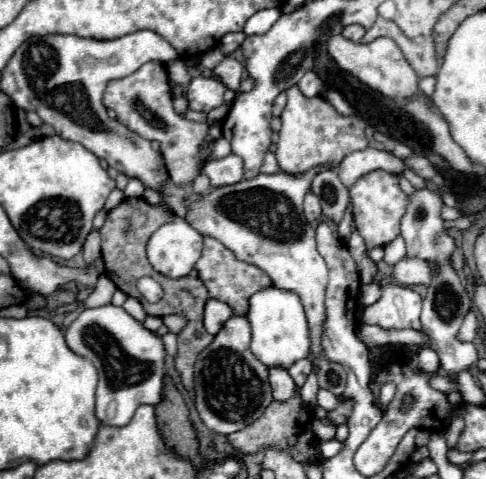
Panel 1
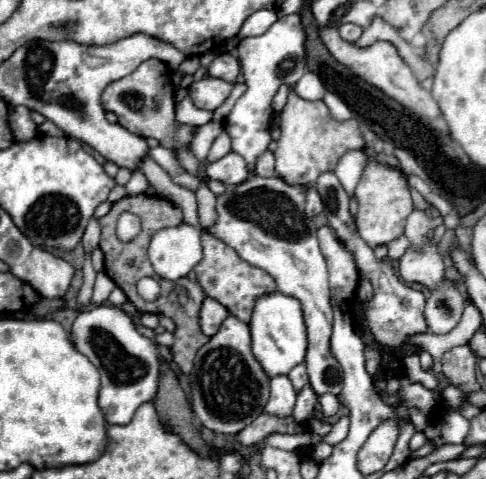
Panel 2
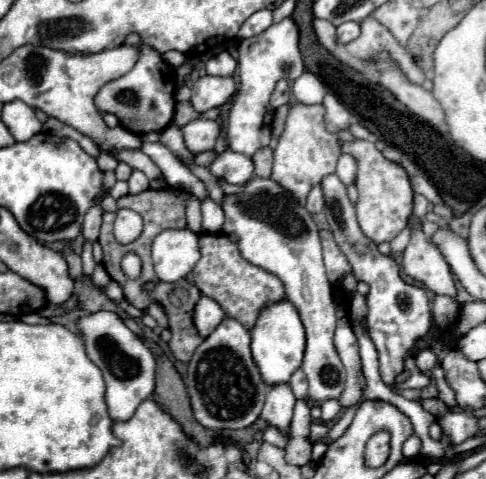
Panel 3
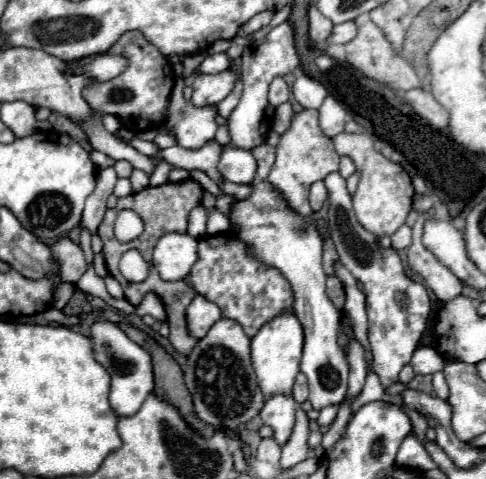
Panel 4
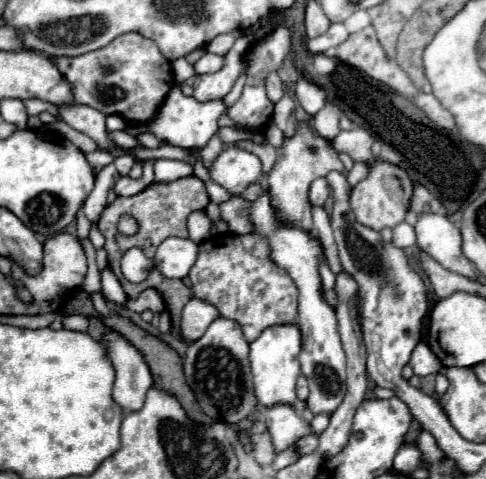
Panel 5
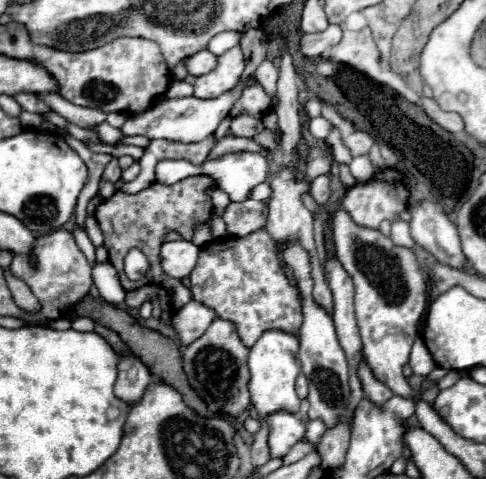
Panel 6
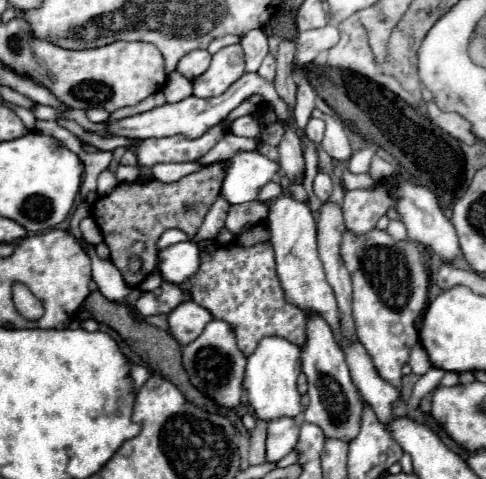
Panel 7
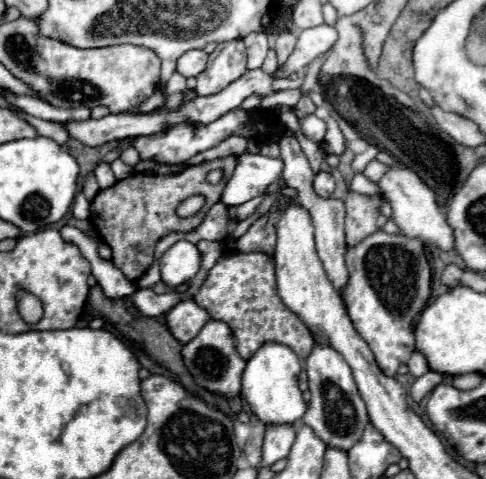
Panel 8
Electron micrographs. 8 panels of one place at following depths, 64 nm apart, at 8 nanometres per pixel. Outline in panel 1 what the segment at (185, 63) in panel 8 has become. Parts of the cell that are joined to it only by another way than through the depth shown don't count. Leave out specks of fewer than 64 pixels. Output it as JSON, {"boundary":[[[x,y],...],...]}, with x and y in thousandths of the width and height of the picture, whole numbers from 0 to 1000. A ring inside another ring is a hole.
{"boundary":[[[465,117],[453,134],[444,134],[444,142],[436,146],[473,188],[490,188],[494,180],[494,167],[498,167],[498,154],[502,154],[502,138],[477,121],[477,117]]]}

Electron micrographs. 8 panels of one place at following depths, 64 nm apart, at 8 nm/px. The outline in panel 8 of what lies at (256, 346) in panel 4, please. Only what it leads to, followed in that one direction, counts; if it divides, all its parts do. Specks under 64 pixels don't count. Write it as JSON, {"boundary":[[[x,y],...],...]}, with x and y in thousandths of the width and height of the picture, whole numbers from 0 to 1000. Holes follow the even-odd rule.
{"boundary":[[[543,718],[510,756],[498,785],[498,827],[519,864],[547,889],[556,885],[609,885],[634,856],[630,835],[613,810],[613,781],[621,752],[584,718]]]}

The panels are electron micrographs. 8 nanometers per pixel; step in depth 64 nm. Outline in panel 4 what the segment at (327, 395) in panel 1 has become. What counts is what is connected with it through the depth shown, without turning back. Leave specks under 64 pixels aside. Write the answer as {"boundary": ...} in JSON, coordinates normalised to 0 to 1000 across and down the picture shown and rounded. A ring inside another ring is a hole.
{"boundary":[[[675,848],[675,852],[658,856],[658,868],[654,868],[650,885],[654,885],[658,894],[671,894],[671,889],[679,889],[679,885],[683,885],[683,877],[691,873],[691,852],[695,852],[695,848]]]}

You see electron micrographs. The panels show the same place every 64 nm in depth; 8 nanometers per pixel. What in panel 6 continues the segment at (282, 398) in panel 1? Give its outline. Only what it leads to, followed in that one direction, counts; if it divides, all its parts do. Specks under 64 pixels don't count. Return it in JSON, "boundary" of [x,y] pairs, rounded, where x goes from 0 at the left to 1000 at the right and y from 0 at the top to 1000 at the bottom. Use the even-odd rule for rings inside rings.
{"boundary":[[[568,860],[556,864],[547,881],[556,894],[551,931],[560,956],[580,956],[626,910],[626,881],[613,877],[605,864]]]}

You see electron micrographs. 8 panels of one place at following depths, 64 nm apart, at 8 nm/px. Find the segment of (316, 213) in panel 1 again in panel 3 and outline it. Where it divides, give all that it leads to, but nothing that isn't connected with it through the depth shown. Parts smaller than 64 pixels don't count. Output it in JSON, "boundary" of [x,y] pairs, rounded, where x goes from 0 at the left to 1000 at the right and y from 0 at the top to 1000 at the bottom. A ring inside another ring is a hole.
{"boundary":[[[646,388],[646,392],[638,397],[638,405],[634,405],[630,438],[634,438],[638,447],[650,447],[650,443],[663,438],[663,430],[667,430],[667,405],[663,405],[663,392],[658,392],[658,388]]]}

